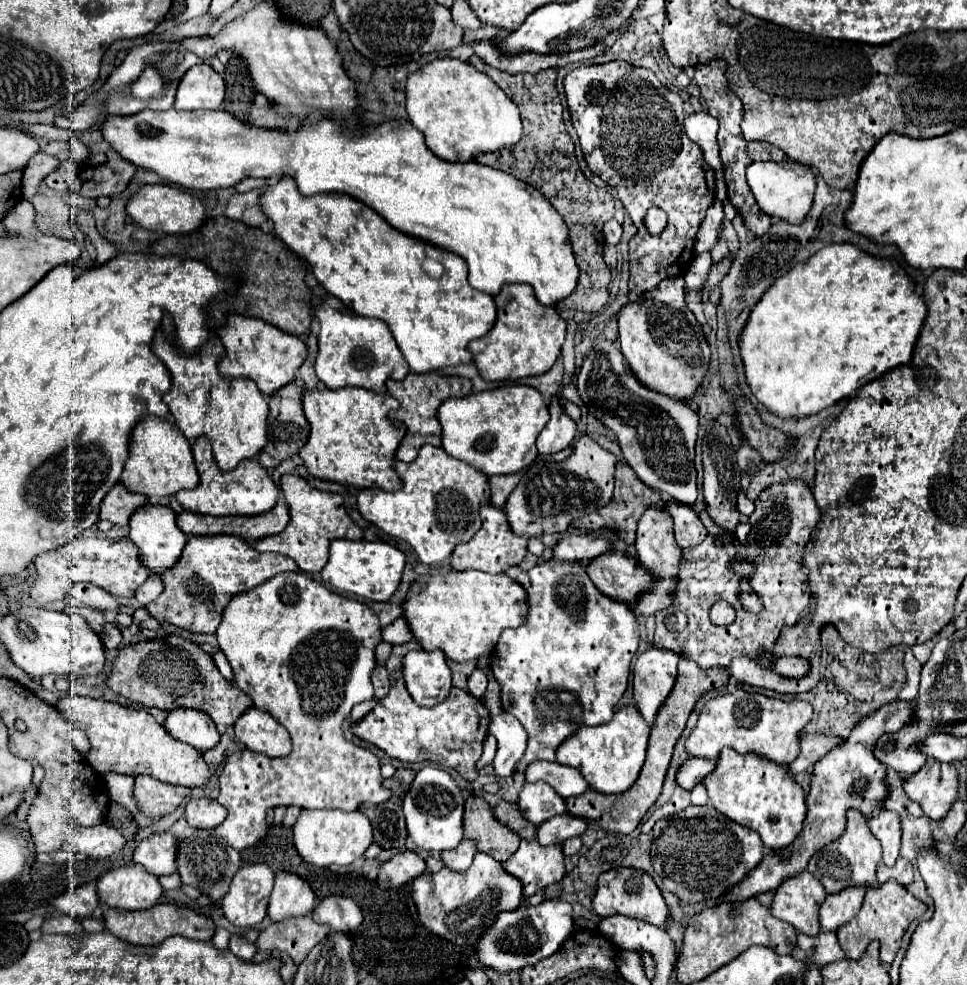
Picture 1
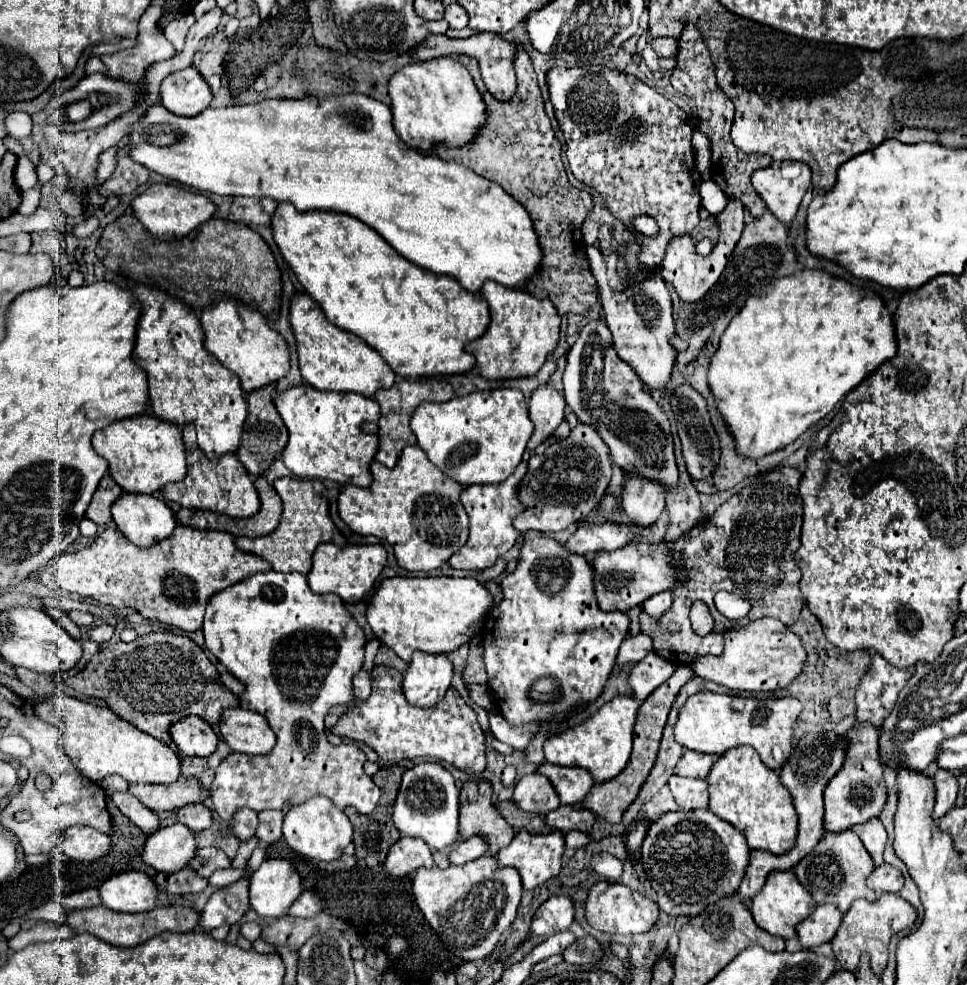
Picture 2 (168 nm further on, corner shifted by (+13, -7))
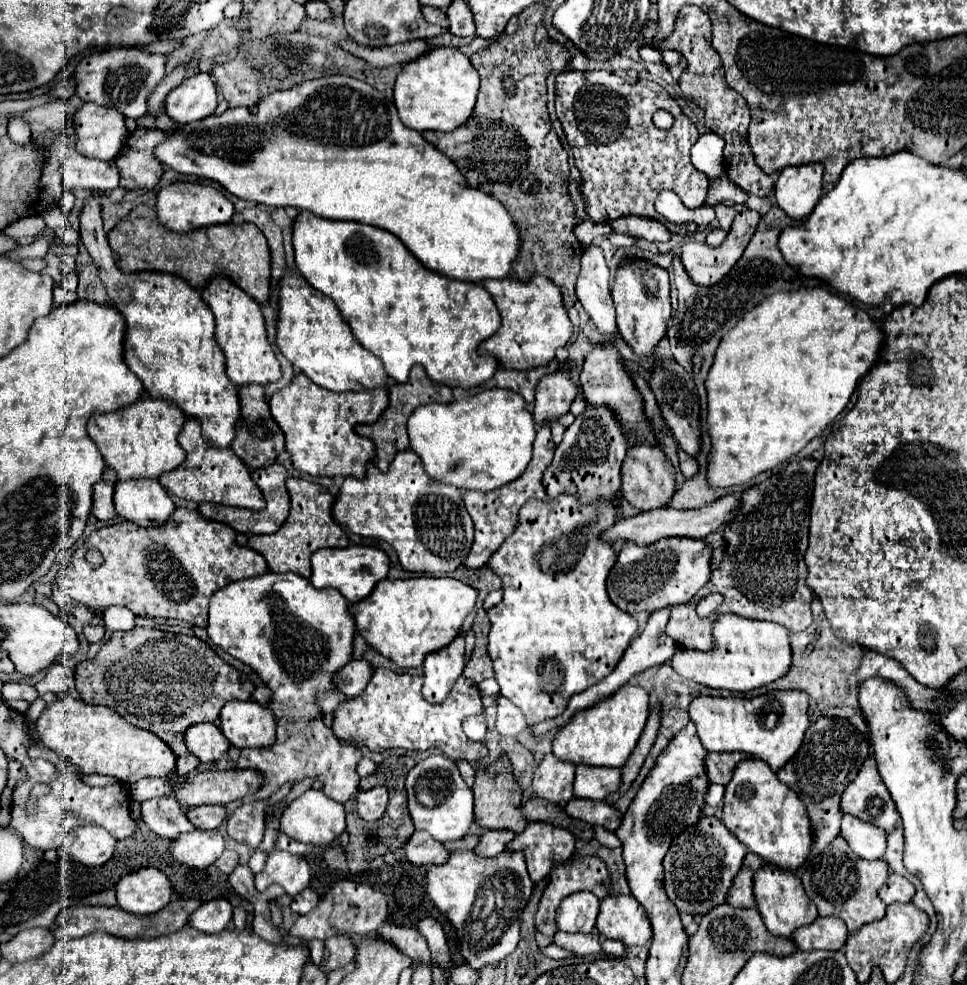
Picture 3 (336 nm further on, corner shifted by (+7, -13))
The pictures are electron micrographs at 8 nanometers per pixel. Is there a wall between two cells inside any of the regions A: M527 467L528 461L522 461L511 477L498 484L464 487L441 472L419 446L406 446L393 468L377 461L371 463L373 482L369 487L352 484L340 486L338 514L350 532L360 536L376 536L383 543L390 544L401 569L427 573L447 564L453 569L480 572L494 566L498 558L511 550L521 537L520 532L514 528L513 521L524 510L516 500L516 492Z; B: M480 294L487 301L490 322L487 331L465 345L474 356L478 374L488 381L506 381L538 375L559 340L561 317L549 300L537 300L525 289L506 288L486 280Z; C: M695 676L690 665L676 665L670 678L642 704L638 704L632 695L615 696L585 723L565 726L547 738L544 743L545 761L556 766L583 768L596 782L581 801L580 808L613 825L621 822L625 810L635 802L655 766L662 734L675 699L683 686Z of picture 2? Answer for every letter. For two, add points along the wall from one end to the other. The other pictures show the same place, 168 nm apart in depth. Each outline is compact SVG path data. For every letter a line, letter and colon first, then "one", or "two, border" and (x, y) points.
A: two, border (464, 487), (459, 499), (468, 517), (468, 534), (464, 544), (447, 560), (447, 563)
B: one
C: two, border (640, 704), (633, 727), (632, 745), (627, 763), (610, 779), (596, 783)

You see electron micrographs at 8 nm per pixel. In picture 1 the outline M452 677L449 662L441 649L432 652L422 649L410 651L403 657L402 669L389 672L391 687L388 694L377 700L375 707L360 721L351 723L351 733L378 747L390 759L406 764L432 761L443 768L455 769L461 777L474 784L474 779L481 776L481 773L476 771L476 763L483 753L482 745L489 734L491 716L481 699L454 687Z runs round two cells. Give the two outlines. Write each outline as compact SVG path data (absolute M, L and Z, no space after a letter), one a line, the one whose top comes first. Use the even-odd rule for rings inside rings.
M441 649L410 651L403 657L402 670L408 692L416 704L430 708L448 698L453 673Z
M402 669L389 672L389 682L391 687L388 694L383 699L377 700L375 707L360 721L351 723L351 733L378 747L390 759L397 759L406 764L432 761L440 764L443 768L455 769L461 777L474 784L474 779L481 776L481 773L476 771L476 763L478 763L483 753L482 745L489 734L488 727L491 721L490 712L488 712L488 708L482 703L482 700L453 686L448 698L444 699L442 703L428 708L413 701L406 687Z

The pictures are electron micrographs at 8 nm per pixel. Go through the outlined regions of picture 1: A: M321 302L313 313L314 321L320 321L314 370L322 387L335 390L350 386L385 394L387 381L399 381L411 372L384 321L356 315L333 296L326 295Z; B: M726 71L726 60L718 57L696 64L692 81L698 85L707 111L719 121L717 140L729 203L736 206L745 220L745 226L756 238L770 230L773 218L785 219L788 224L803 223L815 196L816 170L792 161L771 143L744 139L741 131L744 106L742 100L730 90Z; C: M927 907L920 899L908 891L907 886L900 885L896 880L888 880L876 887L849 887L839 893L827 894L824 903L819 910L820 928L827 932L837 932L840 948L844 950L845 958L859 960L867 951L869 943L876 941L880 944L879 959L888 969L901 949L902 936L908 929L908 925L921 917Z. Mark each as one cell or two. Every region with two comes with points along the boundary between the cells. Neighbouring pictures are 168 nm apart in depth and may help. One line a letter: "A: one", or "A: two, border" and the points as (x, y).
A: one
B: two, border (785, 157), (779, 161), (755, 161), (745, 170), (752, 196), (757, 204), (773, 217)
C: two, border (867, 888), (857, 912), (836, 931)

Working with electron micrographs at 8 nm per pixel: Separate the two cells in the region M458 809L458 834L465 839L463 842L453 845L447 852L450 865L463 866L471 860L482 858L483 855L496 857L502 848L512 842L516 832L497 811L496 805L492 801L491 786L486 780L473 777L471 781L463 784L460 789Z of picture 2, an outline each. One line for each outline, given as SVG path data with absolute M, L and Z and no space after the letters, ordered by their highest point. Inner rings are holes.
M473 777L471 781L463 784L460 789L458 809L458 834L461 834L465 838L464 840L471 837L483 837L483 841L487 843L487 855L496 857L502 848L512 842L516 832L497 811L496 805L492 801L491 786L486 780Z
M471 837L453 845L448 853L450 865L463 866L471 860L487 855L487 843L483 837Z

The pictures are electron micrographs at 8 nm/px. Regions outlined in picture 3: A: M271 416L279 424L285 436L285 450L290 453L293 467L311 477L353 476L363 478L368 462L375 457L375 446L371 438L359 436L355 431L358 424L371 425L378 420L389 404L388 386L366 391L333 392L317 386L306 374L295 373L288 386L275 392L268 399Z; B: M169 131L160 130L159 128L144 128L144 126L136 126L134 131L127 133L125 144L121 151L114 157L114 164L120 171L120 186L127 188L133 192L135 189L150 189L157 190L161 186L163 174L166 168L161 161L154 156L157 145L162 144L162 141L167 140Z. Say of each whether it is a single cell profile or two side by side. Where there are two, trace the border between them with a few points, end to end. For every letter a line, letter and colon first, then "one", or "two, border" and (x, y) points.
A: one
B: one

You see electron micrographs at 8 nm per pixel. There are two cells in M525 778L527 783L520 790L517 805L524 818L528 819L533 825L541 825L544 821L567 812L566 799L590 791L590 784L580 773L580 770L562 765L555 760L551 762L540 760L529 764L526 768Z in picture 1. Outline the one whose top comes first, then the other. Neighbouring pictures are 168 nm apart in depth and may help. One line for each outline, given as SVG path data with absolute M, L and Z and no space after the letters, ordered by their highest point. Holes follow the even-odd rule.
M540 760L529 764L525 778L527 783L535 783L535 781L548 783L564 799L590 791L590 784L580 770L562 765L555 760L551 762Z
M544 781L524 784L517 805L524 818L533 825L541 825L544 821L567 812L566 799Z

